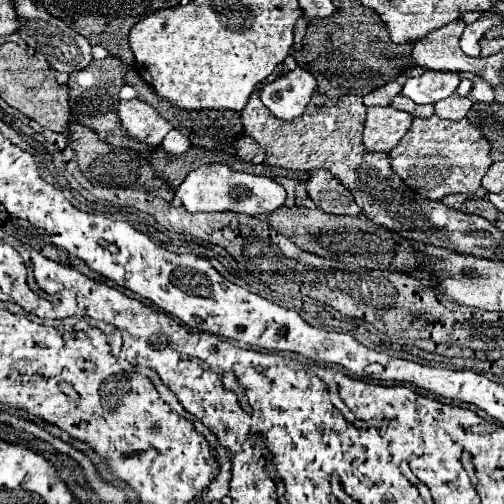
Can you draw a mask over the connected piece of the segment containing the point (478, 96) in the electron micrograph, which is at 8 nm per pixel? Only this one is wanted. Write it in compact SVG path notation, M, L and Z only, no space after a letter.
M477 81L473 85L473 91L471 91L471 97L475 101L485 101L485 103L493 103L493 87L487 83L487 81Z

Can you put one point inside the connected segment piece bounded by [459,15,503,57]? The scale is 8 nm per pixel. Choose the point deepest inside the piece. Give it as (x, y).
(474, 32)

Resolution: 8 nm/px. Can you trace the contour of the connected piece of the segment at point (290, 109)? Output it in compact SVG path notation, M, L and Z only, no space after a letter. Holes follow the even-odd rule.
M297 67L291 73L285 73L281 79L265 85L259 93L263 105L283 121L293 121L305 113L305 107L311 101L311 95L317 87L315 77L311 73ZM277 89L277 91L269 91Z

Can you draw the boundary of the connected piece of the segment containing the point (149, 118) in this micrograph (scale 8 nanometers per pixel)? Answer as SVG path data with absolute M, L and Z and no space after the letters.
M139 99L121 101L119 117L123 127L127 127L127 133L147 145L159 145L163 137L173 129L167 119L163 119L151 105Z

